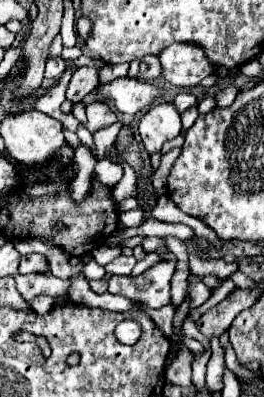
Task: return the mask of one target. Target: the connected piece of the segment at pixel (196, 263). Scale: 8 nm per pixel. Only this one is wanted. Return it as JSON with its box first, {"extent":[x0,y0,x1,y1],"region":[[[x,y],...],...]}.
{"extent":[189,254,239,279],"region":[[[189,254],[191,272],[198,276],[216,275],[221,279],[229,277],[239,269],[238,263],[227,263],[223,258],[202,260],[198,256]]]}

